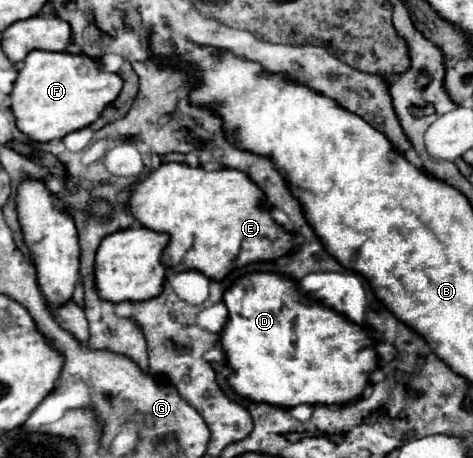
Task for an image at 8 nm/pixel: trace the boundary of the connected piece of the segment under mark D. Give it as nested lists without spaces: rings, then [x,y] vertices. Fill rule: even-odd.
[[[248,273],[238,277],[222,295],[228,309],[226,327],[220,331],[220,347],[230,367],[228,385],[252,403],[270,403],[276,407],[308,405],[344,405],[362,397],[368,385],[368,373],[378,367],[376,343],[356,323],[330,311],[314,299],[302,297],[290,277],[276,273]]]

